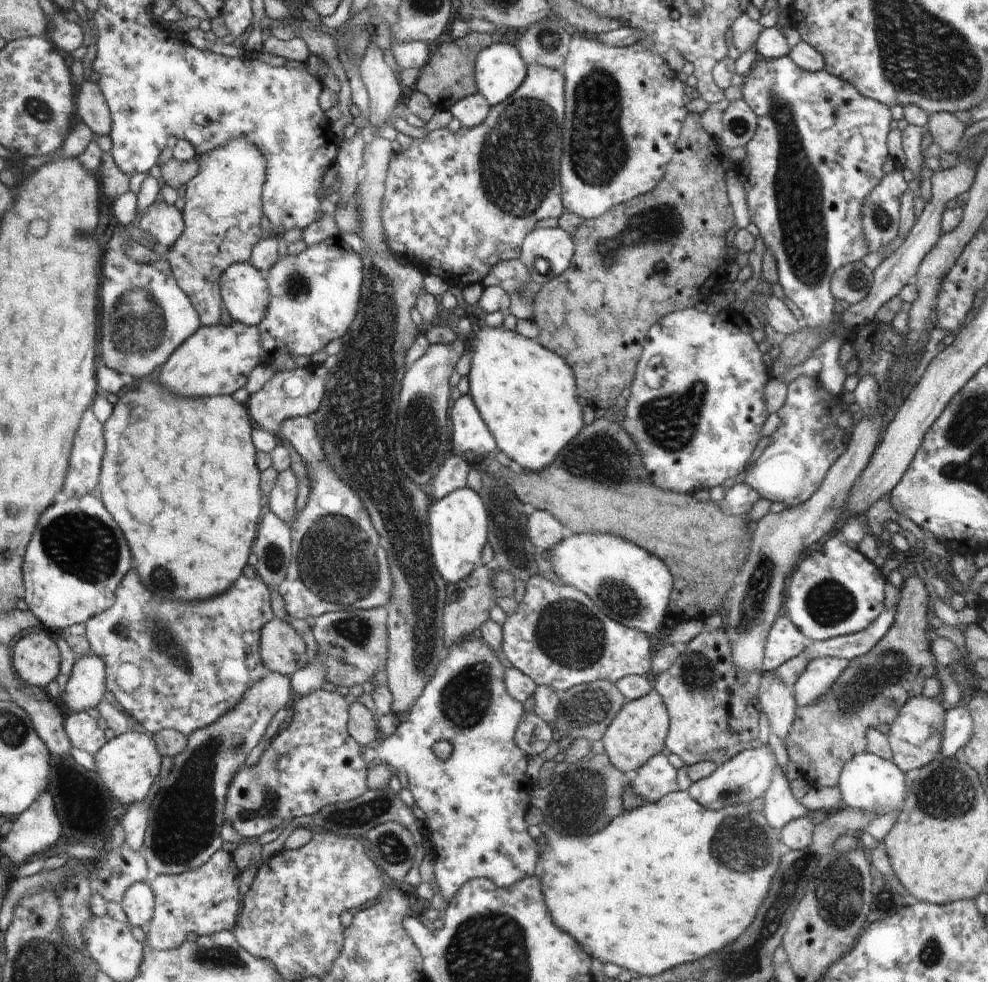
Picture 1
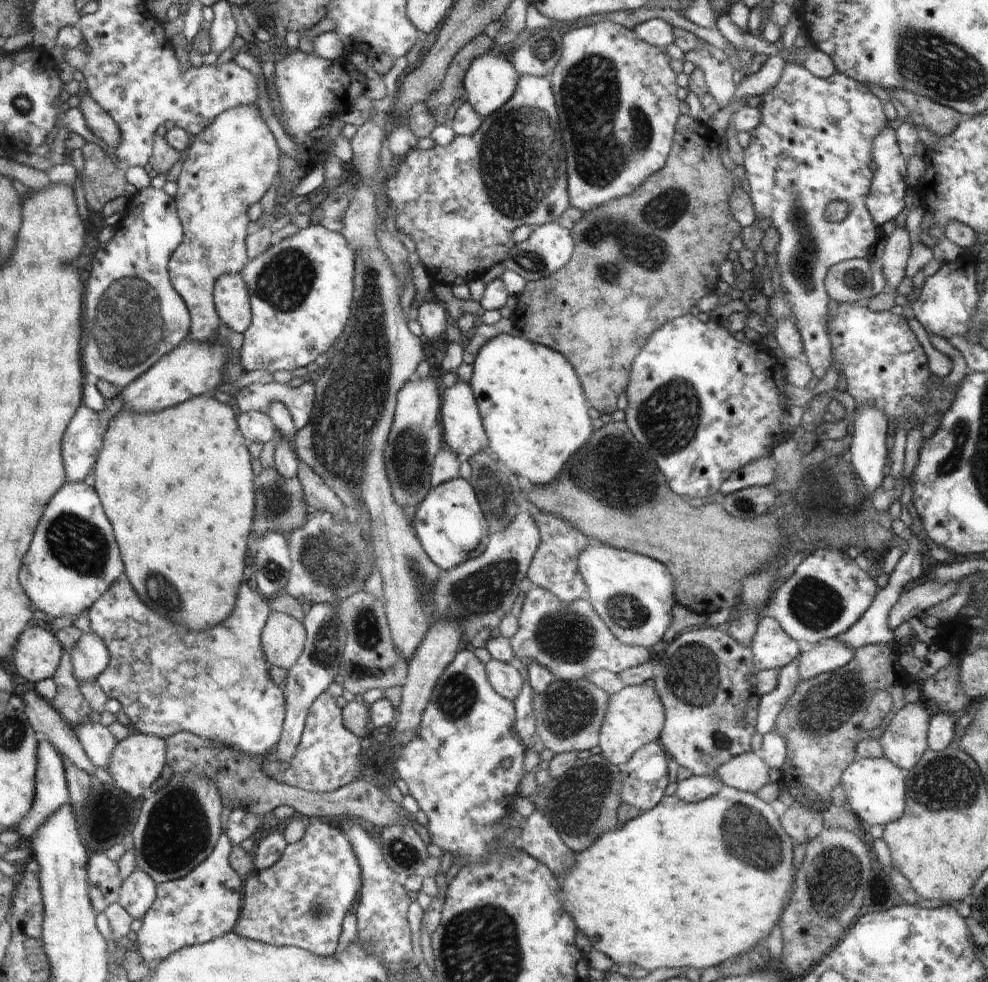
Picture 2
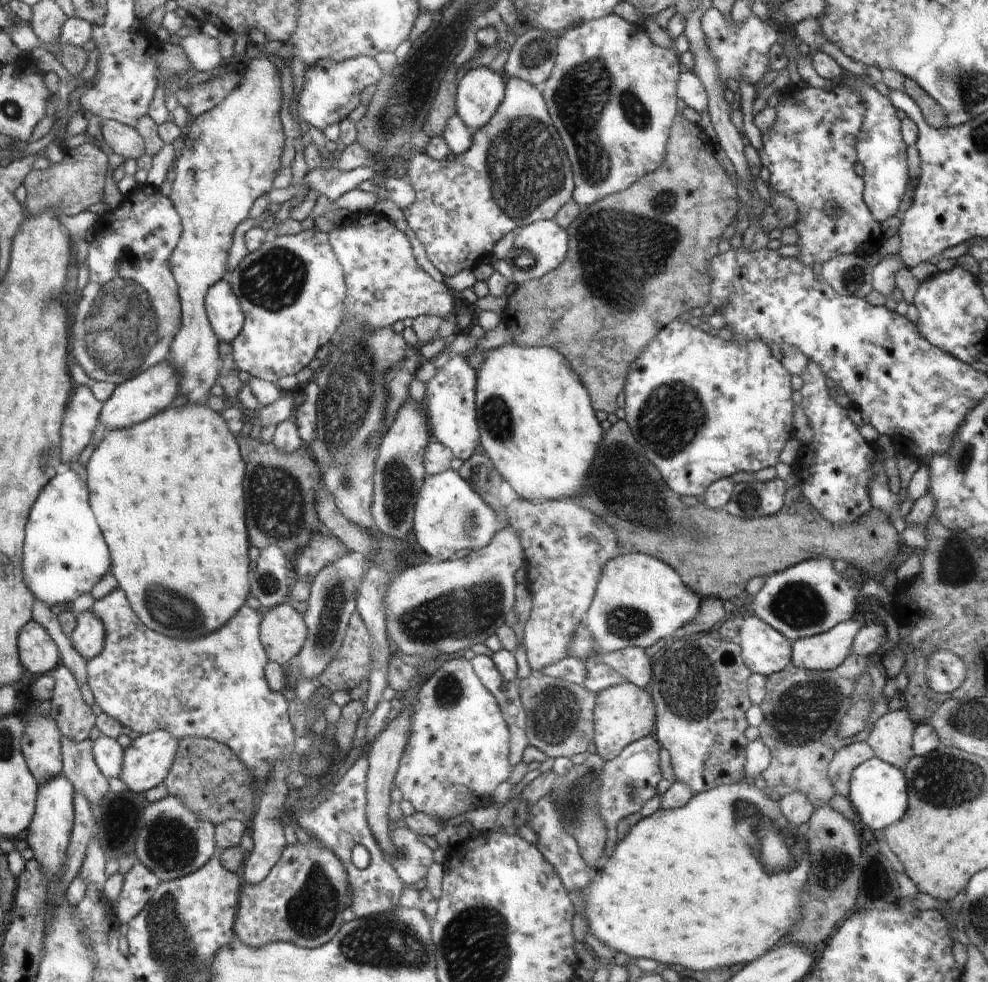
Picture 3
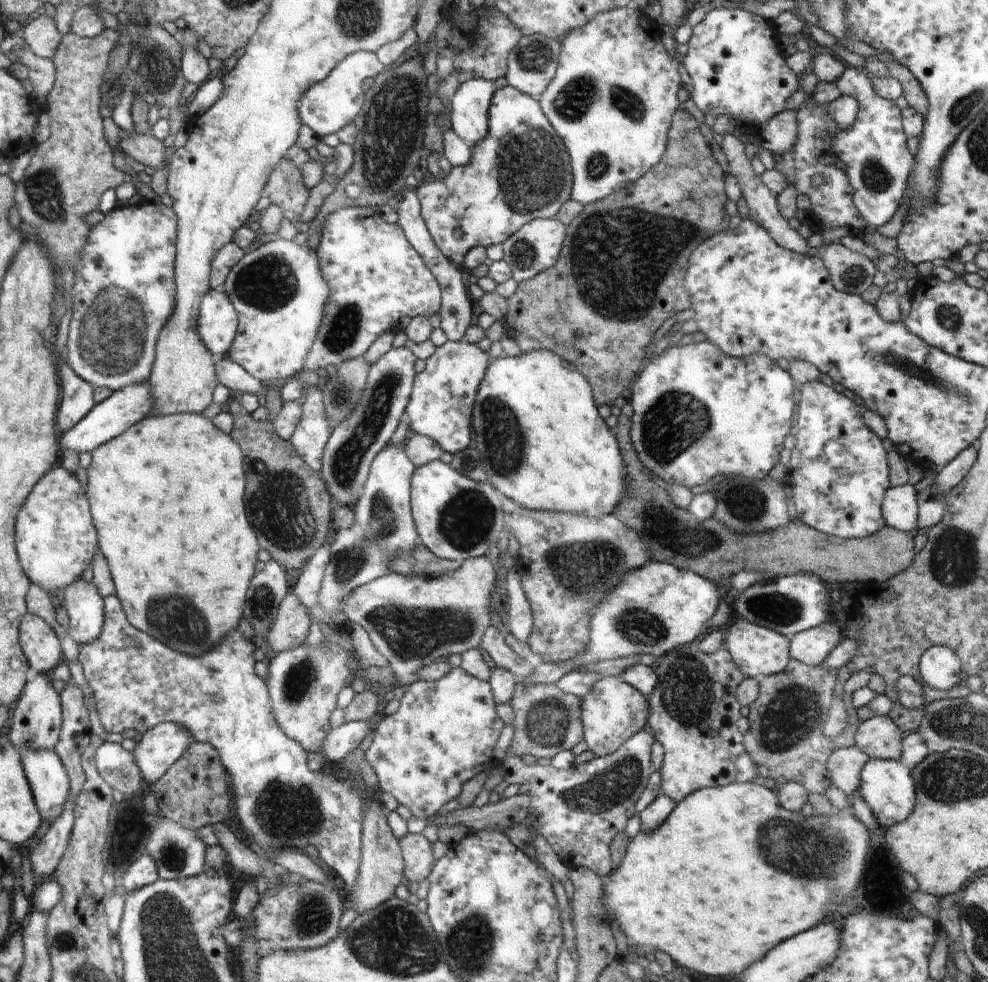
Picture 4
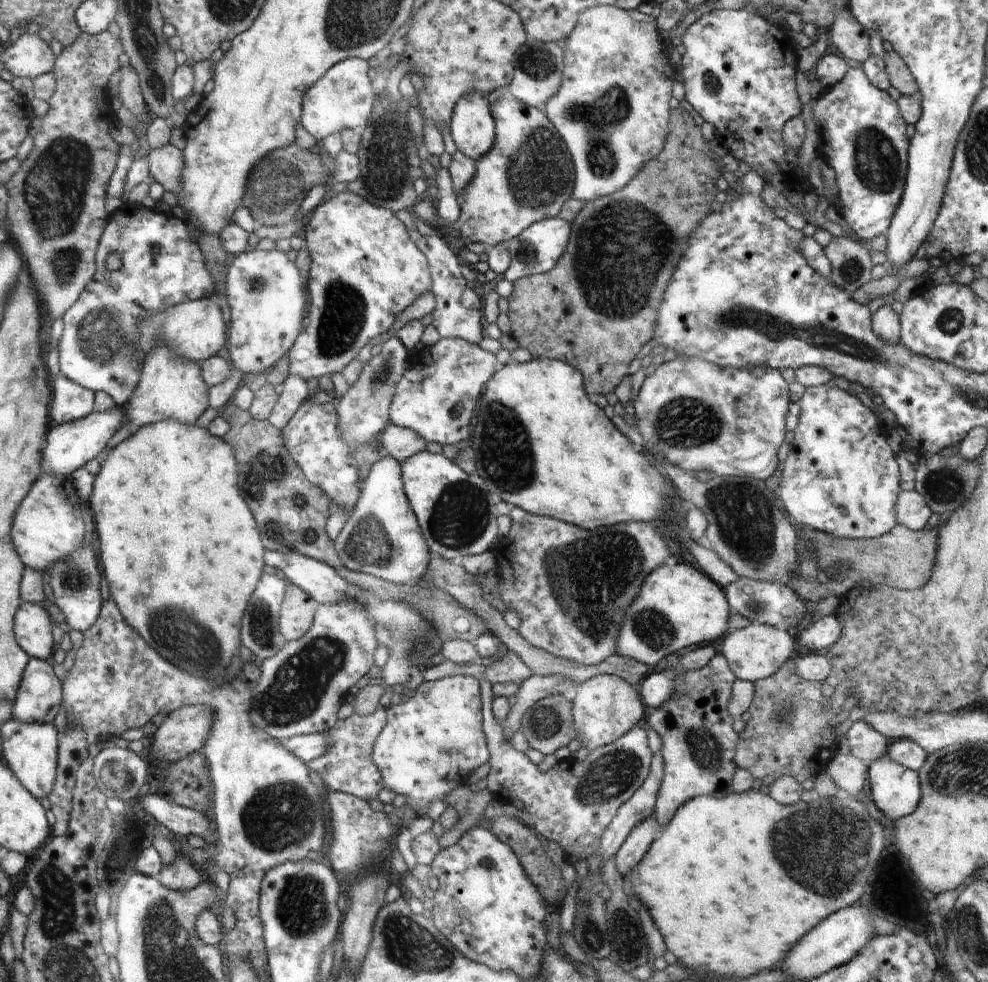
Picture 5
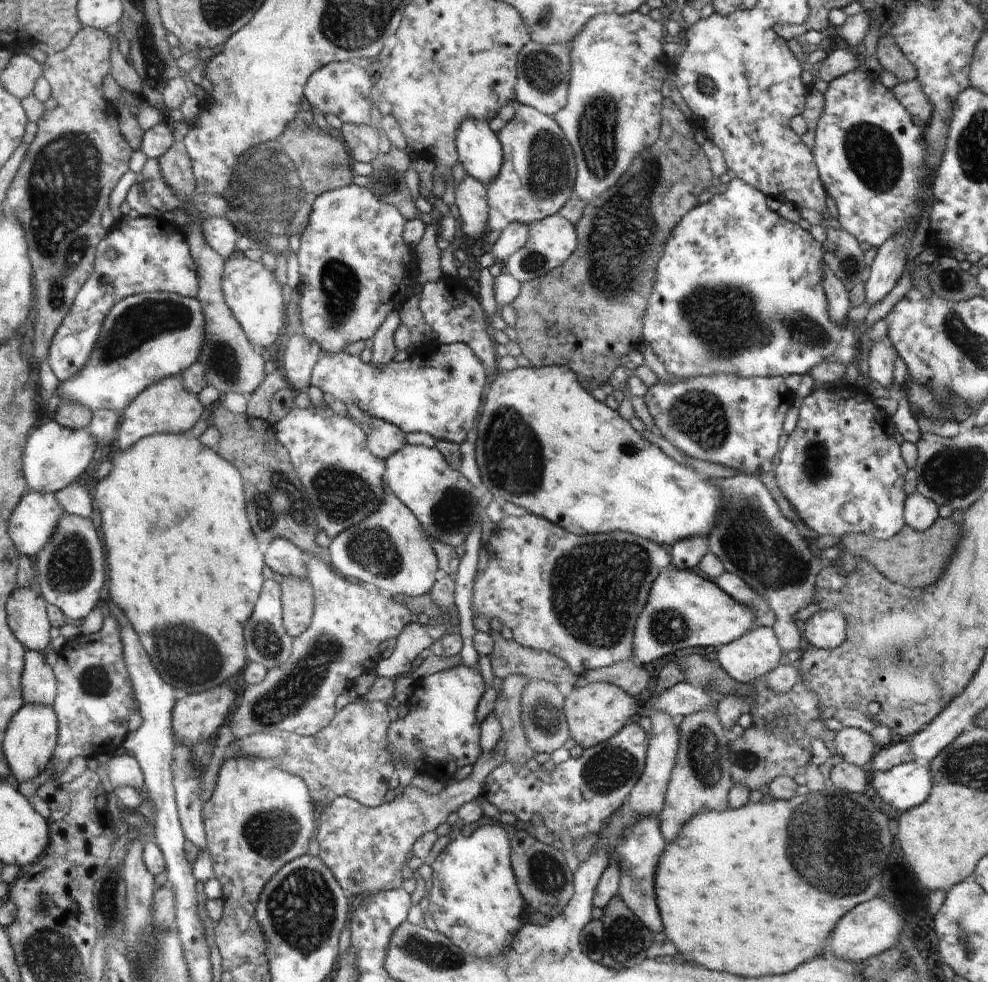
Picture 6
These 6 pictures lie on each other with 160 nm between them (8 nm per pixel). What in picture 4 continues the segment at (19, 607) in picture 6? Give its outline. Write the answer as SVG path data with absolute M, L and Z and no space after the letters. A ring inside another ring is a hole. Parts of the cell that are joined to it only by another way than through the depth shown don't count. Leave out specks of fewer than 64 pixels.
M31 612L24 618L21 639L34 673L50 675L66 661L58 635L45 618Z

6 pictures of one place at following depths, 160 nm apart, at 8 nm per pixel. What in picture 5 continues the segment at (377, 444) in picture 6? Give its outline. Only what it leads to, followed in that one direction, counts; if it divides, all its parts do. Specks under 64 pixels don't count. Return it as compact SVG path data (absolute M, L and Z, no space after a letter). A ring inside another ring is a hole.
M390 422L379 434L375 443L383 454L392 455L403 463L414 457L415 454L426 450L427 441L415 430L399 427Z

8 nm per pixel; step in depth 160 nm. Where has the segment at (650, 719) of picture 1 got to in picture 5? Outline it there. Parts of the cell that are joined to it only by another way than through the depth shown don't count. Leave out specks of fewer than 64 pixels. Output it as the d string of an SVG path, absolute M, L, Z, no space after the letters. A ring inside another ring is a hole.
M596 675L577 686L574 698L575 727L582 747L589 751L618 741L644 718L644 706L634 685L616 675Z

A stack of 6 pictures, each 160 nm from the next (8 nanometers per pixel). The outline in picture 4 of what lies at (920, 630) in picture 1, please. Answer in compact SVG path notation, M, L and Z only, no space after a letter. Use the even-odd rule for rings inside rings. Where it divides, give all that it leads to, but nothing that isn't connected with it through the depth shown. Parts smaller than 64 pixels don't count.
M792 659L782 673L758 679L758 698L749 706L750 727L745 735L745 751L756 761L762 776L775 780L775 786L794 781L808 792L825 794L830 786L826 776L826 760L840 747L854 745L854 730L844 732L832 740L822 734L826 710L831 707L834 687L837 687L838 670L824 665L812 666Z

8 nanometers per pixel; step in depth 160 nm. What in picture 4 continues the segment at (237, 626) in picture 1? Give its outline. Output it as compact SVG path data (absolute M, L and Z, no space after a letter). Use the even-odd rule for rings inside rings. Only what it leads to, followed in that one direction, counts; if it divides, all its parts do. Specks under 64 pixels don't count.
M110 595L106 598L106 611L107 611L107 624L103 630L103 636L99 641L91 643L90 645L84 645L80 648L79 660L84 668L86 680L90 684L90 687L94 690L95 699L97 701L97 709L100 714L100 720L107 732L124 732L124 730L138 730L143 735L149 730L155 728L162 723L176 723L184 730L187 730L194 741L200 741L212 745L218 752L226 769L229 778L230 788L232 790L232 796L235 804L234 820L240 822L244 830L248 833L248 839L250 841L250 848L263 848L266 852L273 856L275 853L284 851L290 848L296 848L302 852L308 844L318 849L320 856L320 863L349 891L353 884L357 880L361 866L360 854L360 834L363 834L363 826L360 826L360 796L358 796L358 790L354 792L353 779L349 777L348 780L338 780L334 776L328 776L322 770L316 772L310 772L308 768L308 760L306 760L306 749L302 748L299 742L290 738L285 733L284 729L277 723L275 714L273 713L272 698L269 694L268 684L256 673L254 666L258 661L256 658L257 642L254 638L246 638L238 628L232 630L232 634L228 634L228 638L224 638L222 646L218 646L216 650L210 650L208 654L202 654L202 656L186 656L182 652L176 652L172 646L156 640L151 634L142 632L139 628L136 628L132 624L127 610L124 608L123 600L116 595Z

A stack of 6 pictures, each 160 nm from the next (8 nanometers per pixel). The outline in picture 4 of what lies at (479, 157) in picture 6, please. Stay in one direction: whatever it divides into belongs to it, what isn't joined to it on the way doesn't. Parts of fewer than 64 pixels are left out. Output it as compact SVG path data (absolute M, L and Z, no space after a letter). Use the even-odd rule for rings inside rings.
M471 78L460 83L449 100L451 129L470 147L490 132L490 108L496 92L495 81Z

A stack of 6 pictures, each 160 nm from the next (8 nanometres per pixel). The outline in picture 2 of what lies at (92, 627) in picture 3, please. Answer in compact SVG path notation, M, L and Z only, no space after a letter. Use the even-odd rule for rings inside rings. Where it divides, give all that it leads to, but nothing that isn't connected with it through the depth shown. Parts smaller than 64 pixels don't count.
M91 630L70 650L75 664L75 675L82 683L99 682L99 676L107 672L112 662L111 650L103 638Z

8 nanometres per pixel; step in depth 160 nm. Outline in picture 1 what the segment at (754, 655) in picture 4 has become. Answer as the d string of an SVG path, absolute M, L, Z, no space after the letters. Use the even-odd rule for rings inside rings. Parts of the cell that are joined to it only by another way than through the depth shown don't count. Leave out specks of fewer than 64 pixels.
M785 615L776 618L775 625L768 632L766 646L764 646L764 663L762 672L772 672L779 669L784 662L799 657L808 644L812 644L795 624Z

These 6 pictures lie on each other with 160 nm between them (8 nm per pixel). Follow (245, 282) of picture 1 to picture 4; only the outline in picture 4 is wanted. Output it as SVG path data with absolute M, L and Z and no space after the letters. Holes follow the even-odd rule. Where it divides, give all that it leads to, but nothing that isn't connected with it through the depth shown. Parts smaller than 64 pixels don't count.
M211 288L203 297L197 331L214 356L228 352L239 328L239 314L223 288Z

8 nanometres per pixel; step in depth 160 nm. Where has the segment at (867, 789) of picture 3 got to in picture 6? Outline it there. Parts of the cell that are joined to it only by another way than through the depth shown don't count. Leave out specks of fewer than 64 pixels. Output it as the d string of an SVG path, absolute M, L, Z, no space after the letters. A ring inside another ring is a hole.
M914 760L909 763L900 763L887 771L874 772L871 784L884 802L888 802L890 806L903 813L922 805L927 800L932 788L930 780L931 772L928 765Z

